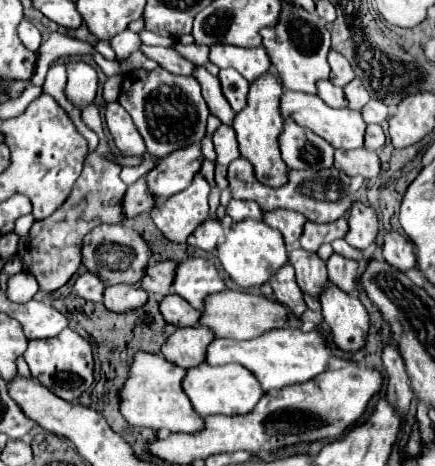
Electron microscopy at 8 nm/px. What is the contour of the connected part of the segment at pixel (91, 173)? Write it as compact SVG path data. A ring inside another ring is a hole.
M91 104L83 108L81 112L83 122L97 132L99 146L95 152L87 154L83 172L75 182L75 188L67 196L67 200L57 208L51 216L45 220L35 220L29 234L19 240L19 254L23 260L23 274L33 274L39 282L39 288L45 292L53 292L61 288L81 266L81 242L87 232L91 232L99 224L121 224L125 220L123 216L123 196L125 196L125 184L119 178L121 168L109 160L103 160L105 154L109 154L107 136L101 128L101 118L97 112L97 106Z

